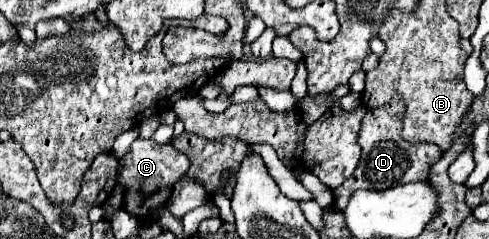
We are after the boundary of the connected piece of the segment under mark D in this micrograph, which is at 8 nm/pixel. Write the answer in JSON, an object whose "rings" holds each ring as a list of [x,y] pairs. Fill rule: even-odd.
{"rings":[[[395,98],[393,102],[389,102],[383,108],[369,108],[363,116],[361,122],[361,130],[359,130],[359,146],[361,146],[361,160],[359,166],[355,168],[355,172],[351,174],[349,180],[345,180],[339,188],[333,190],[335,196],[335,206],[341,210],[345,208],[349,196],[359,190],[359,188],[367,188],[367,190],[387,190],[391,186],[399,186],[399,184],[407,184],[407,182],[419,182],[427,178],[429,166],[435,164],[441,158],[441,150],[431,144],[431,142],[419,142],[419,144],[409,144],[405,140],[399,138],[399,116],[391,116],[391,104],[399,104],[399,98]]]}

